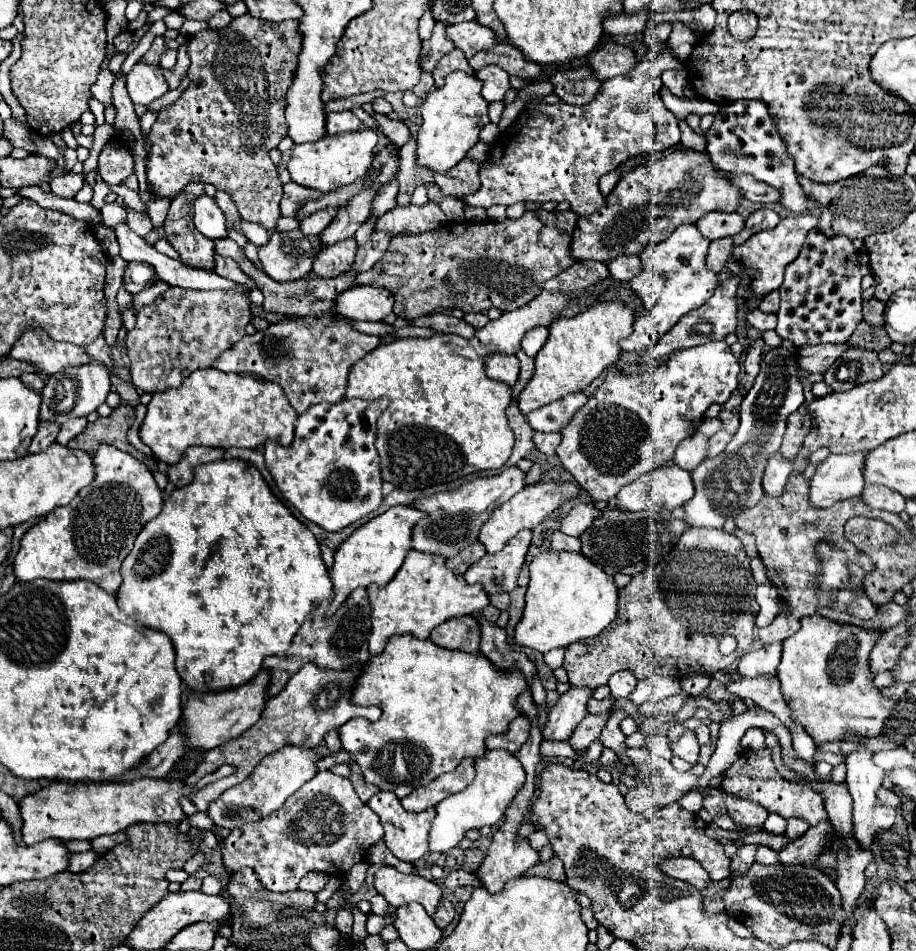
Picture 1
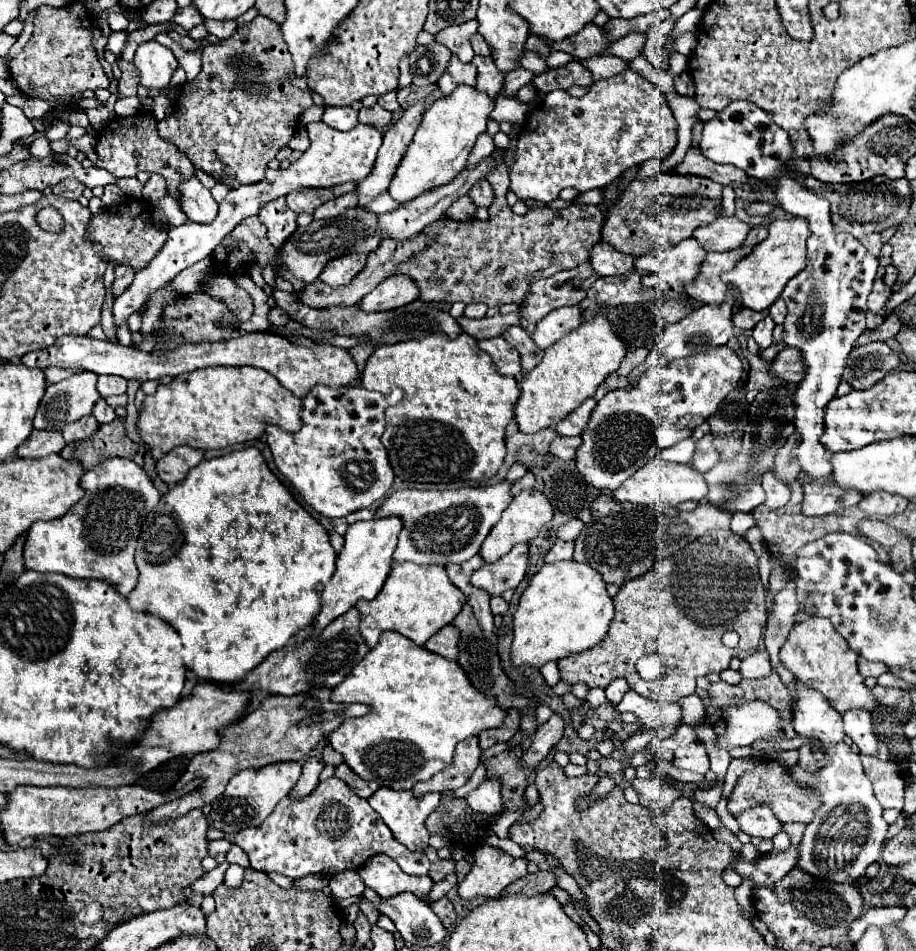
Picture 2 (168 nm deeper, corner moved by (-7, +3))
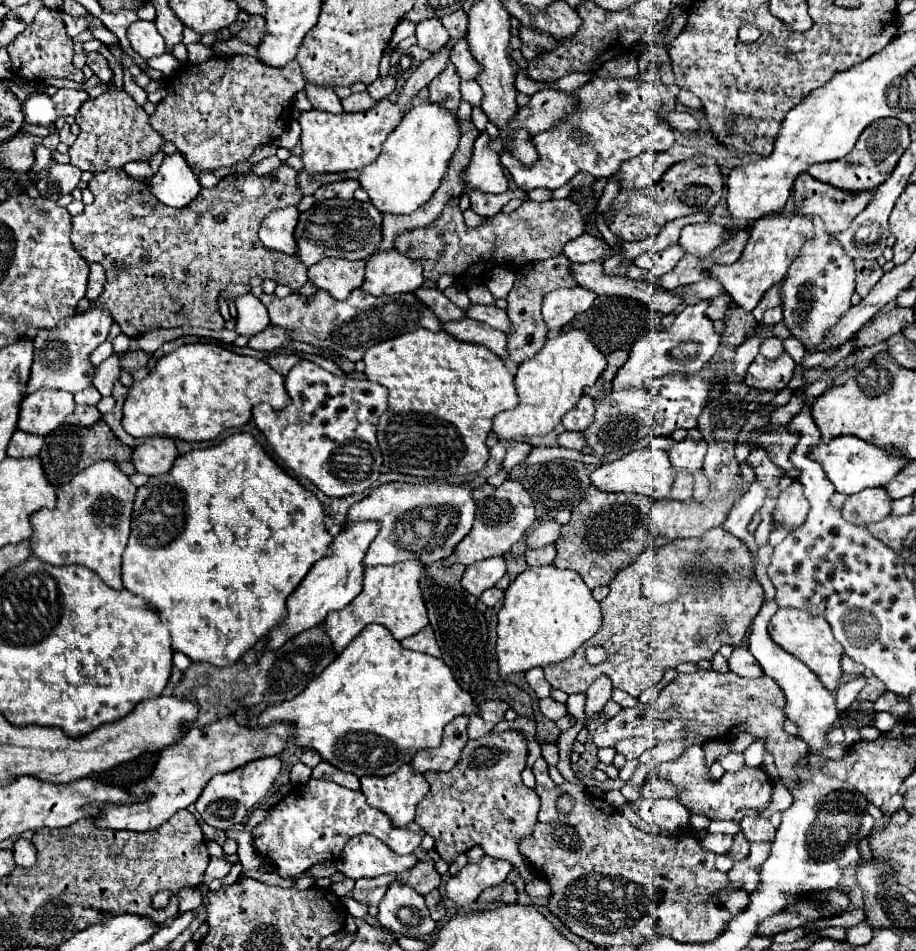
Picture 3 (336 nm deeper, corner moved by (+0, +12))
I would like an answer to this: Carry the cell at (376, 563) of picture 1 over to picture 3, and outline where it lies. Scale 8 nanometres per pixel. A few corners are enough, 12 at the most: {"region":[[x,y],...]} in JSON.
{"region":[[353,522],[289,596],[269,648],[361,594],[363,558],[381,524]]}

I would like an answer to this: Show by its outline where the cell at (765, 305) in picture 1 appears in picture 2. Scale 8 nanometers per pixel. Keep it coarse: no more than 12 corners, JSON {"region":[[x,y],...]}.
{"region":[[778,299],[768,311],[778,325],[786,319],[784,299]]}

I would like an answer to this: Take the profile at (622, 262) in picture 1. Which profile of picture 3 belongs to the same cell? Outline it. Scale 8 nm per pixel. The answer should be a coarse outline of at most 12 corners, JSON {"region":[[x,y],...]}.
{"region":[[581,234],[565,244],[563,254],[571,262],[609,258],[605,240]]}

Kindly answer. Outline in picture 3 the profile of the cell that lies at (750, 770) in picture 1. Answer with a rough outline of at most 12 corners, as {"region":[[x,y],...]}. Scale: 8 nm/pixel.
{"region":[[689,746],[659,776],[677,800],[711,820],[765,810],[773,784],[760,767],[709,780],[701,746]]}

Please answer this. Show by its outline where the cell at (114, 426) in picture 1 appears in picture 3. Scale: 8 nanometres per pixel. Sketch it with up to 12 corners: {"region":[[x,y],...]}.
{"region":[[103,420],[59,426],[39,454],[57,488],[97,460],[137,472],[125,446]]}

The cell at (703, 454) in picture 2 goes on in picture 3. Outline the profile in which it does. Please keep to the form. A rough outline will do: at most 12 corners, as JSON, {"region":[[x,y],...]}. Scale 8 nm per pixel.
{"region":[[697,428],[667,454],[677,470],[701,468],[707,442]]}

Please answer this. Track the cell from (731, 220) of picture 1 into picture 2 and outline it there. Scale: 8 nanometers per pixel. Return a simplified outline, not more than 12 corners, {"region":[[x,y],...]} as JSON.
{"region":[[718,217],[696,229],[706,251],[732,251],[750,227],[738,217]]}

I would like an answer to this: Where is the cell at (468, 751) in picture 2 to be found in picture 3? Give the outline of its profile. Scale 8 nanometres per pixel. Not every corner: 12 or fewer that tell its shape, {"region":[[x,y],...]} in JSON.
{"region":[[467,716],[445,726],[441,748],[417,752],[413,770],[455,768],[469,736]]}

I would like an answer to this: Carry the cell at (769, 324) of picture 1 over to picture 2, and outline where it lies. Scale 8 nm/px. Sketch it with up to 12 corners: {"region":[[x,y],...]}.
{"region":[[740,309],[732,315],[738,329],[752,329],[766,313]]}

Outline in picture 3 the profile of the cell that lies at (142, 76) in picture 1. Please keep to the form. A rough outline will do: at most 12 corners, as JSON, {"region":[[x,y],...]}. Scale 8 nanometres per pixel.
{"region":[[153,22],[129,26],[131,48],[147,62],[165,52]]}

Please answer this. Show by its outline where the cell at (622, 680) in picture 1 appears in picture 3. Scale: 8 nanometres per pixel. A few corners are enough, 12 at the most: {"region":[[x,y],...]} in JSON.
{"region":[[599,676],[587,690],[585,714],[593,716],[611,700],[609,676]]}

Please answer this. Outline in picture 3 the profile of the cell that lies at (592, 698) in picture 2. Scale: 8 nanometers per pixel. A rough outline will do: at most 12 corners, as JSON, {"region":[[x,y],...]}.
{"region":[[571,694],[567,712],[579,722],[585,718],[587,696]]}

